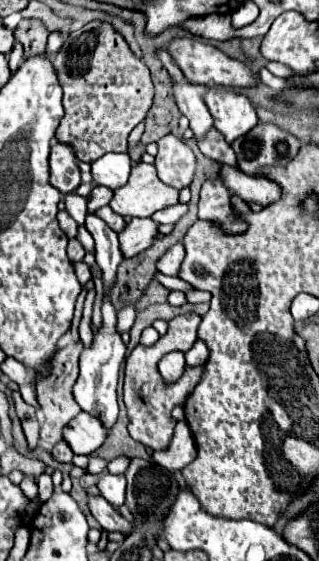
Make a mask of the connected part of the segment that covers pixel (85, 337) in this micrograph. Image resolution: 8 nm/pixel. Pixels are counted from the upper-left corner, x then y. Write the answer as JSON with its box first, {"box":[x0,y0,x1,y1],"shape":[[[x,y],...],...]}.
{"box":[79,289,96,346],"shape":[[[95,289],[90,290],[84,302],[82,318],[79,324],[79,336],[80,340],[84,346],[90,345],[93,341],[93,330],[90,327],[92,312],[93,312],[93,304],[96,296]]]}

